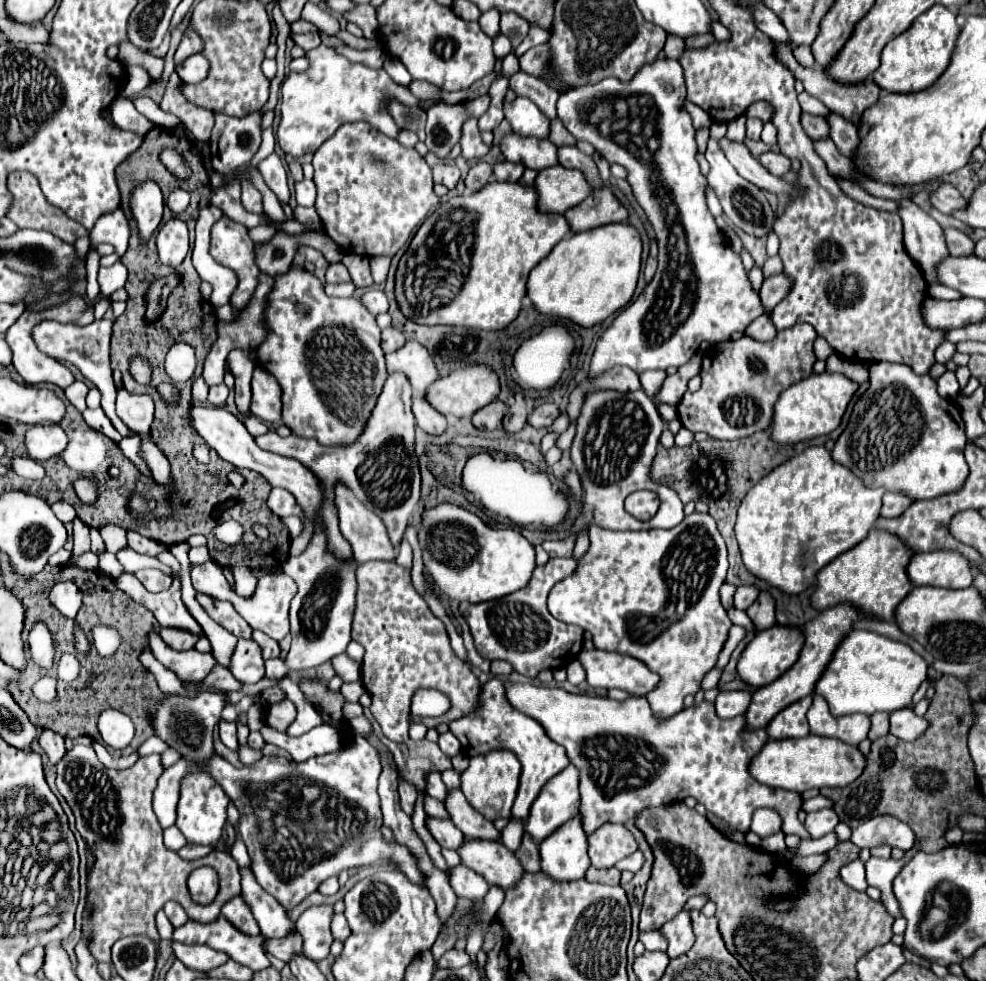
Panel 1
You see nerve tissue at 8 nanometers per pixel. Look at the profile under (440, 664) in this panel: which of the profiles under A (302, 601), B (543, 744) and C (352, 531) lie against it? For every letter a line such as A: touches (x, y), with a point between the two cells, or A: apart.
A: touches (354, 601)
B: touches (469, 712)
C: touches (376, 560)

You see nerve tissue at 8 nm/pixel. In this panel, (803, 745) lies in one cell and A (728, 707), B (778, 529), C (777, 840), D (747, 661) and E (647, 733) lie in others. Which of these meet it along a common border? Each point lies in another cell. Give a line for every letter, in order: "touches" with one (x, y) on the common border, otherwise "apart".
A: apart
B: apart
C: apart
D: apart
E: touches (763, 783)

